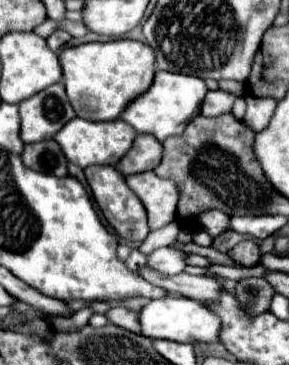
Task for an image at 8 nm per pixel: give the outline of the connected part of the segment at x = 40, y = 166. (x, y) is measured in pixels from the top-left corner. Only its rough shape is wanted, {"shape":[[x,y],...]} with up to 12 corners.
{"shape":[[56,140],[24,146],[28,168],[68,176],[68,160]]}

